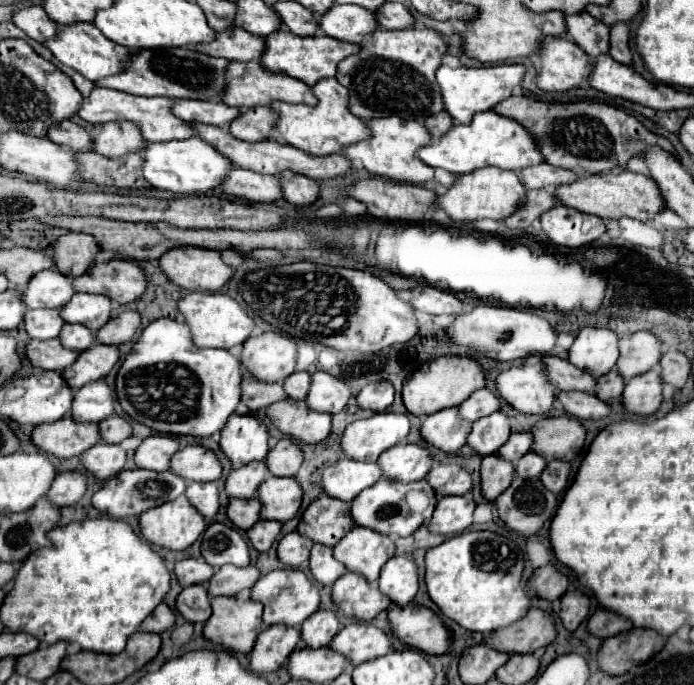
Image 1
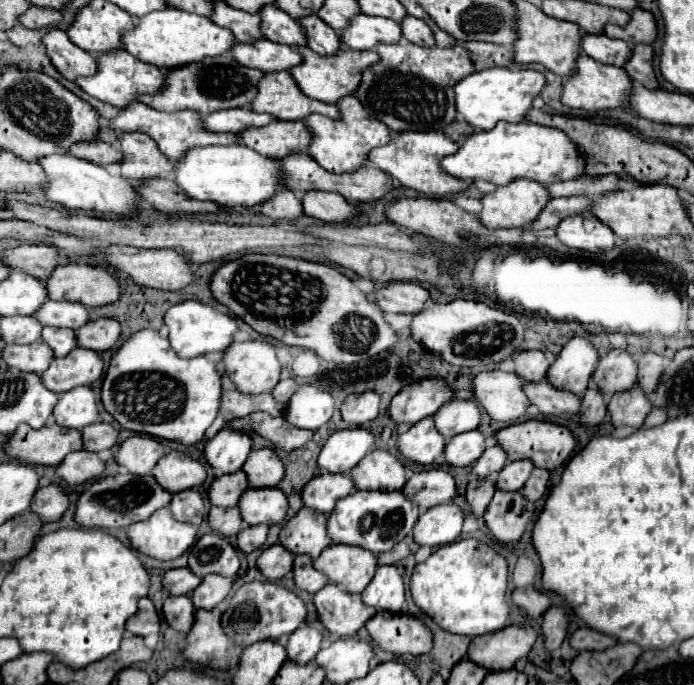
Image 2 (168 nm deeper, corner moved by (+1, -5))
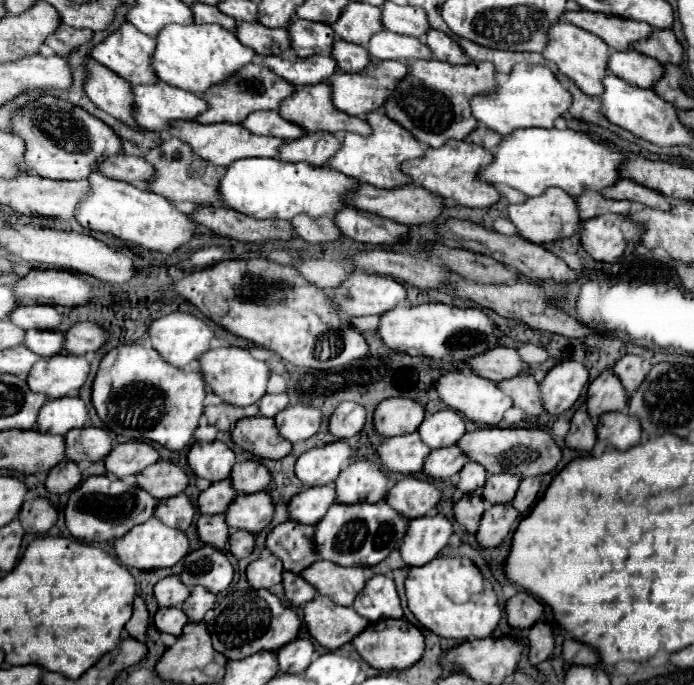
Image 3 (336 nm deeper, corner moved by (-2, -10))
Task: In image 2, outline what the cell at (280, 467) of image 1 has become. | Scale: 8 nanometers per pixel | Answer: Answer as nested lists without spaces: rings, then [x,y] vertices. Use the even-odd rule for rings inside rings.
[[[257,449],[257,451],[251,451],[249,459],[245,461],[243,471],[249,475],[249,483],[253,487],[277,487],[279,481],[283,479],[283,475],[285,475],[285,465],[273,449]]]

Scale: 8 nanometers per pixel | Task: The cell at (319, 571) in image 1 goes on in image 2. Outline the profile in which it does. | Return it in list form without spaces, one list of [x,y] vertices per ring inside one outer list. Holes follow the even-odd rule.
[[[297,555],[293,573],[295,573],[295,585],[309,593],[317,593],[329,583],[329,577],[325,577],[321,571],[313,567],[313,559],[309,555]]]

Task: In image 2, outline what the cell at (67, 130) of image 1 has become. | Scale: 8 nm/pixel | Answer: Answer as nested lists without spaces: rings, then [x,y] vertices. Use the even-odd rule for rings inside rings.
[[[85,141],[85,143],[75,143],[69,147],[69,153],[99,165],[107,165],[107,163],[117,163],[117,159],[121,159],[121,151],[117,151],[113,145],[103,143],[103,141]]]

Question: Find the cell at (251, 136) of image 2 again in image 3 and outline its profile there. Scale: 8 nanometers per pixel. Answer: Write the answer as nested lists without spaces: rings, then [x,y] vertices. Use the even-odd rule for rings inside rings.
[[[314,132],[298,140],[288,140],[280,148],[280,160],[306,162],[312,166],[328,166],[332,156],[340,150],[340,140],[334,134]]]

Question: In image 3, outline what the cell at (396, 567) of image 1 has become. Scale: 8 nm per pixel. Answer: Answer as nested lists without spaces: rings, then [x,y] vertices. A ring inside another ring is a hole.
[[[374,574],[372,578],[368,578],[354,600],[354,610],[368,622],[384,618],[402,618],[400,596],[396,592],[392,576]]]

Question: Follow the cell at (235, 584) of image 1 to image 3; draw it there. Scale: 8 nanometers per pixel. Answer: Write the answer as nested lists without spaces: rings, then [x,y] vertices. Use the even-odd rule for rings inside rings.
[[[196,586],[196,588],[192,588],[188,600],[184,600],[182,608],[192,622],[200,622],[204,618],[204,614],[214,606],[214,600],[216,600],[216,596],[212,592]]]

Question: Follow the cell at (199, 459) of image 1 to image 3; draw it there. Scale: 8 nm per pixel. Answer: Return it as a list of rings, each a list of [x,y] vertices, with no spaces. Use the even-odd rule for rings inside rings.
[[[158,460],[136,474],[136,486],[146,490],[156,500],[178,496],[188,486],[188,476],[176,464]]]

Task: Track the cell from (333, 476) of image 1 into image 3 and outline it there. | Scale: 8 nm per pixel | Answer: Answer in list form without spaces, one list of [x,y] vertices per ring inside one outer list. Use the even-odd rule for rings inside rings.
[[[320,486],[320,488],[308,488],[300,494],[296,494],[288,502],[288,514],[298,524],[310,524],[314,526],[320,516],[328,510],[328,504],[334,504],[334,488],[332,486]]]

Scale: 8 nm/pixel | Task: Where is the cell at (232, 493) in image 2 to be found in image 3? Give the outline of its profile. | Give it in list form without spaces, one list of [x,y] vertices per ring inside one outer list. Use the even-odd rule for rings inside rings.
[[[220,480],[210,484],[208,490],[200,492],[198,496],[198,510],[200,514],[224,514],[228,504],[234,500],[236,492],[230,486],[230,480]]]

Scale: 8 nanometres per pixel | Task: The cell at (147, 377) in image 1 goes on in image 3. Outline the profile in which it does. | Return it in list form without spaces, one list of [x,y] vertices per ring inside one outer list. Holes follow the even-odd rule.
[[[124,344],[112,348],[102,358],[92,384],[92,406],[100,420],[112,432],[134,440],[154,440],[166,446],[168,450],[182,450],[186,444],[190,444],[190,438],[204,412],[204,396],[206,386],[200,374],[198,358],[184,368],[174,368],[168,362],[164,362],[154,348],[144,348],[142,344]]]

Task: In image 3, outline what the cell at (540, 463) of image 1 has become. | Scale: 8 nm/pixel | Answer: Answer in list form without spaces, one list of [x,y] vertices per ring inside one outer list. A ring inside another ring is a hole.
[[[496,474],[496,476],[488,476],[486,484],[484,484],[484,492],[482,498],[490,504],[504,504],[504,502],[512,502],[516,488],[520,484],[520,478],[516,476],[508,476],[504,474]]]

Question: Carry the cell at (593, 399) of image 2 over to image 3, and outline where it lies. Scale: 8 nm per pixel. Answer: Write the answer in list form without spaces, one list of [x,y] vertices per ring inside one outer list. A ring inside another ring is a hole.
[[[578,410],[566,434],[566,446],[576,452],[590,452],[596,444],[596,428],[586,410]]]

